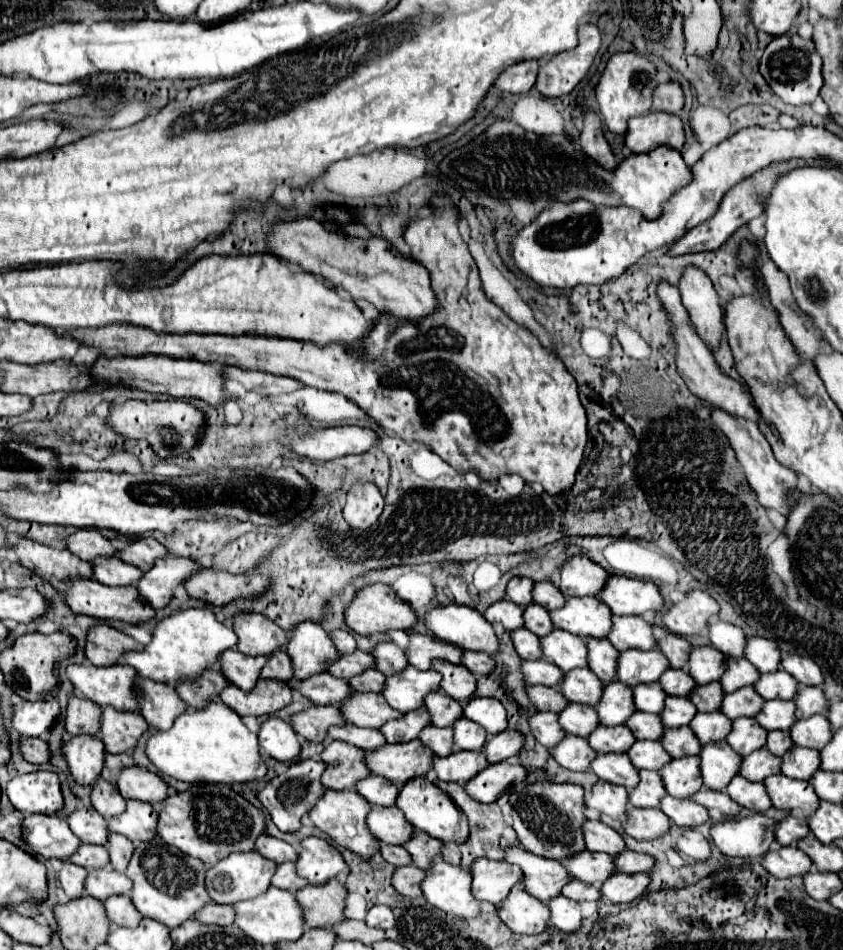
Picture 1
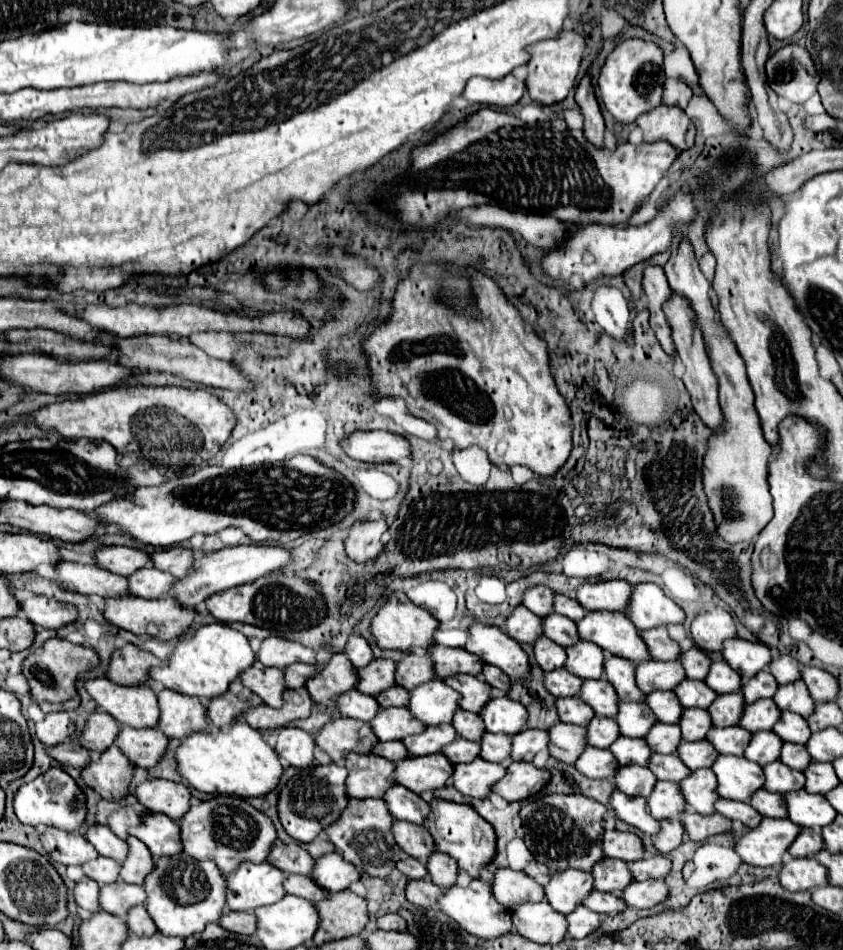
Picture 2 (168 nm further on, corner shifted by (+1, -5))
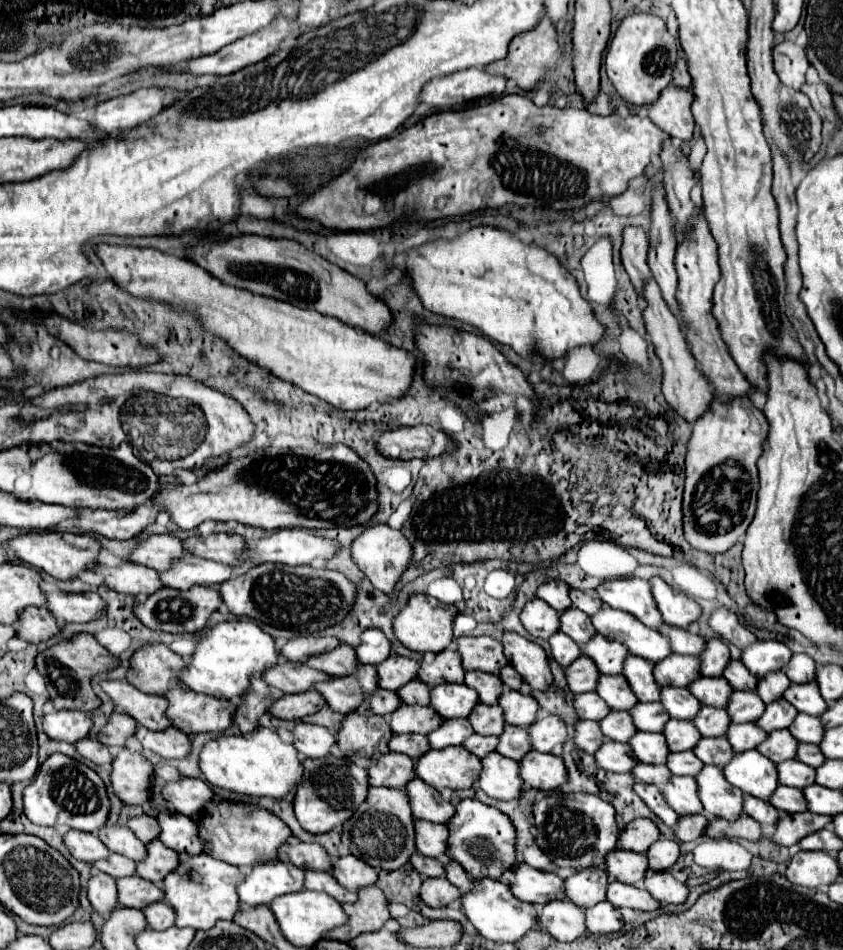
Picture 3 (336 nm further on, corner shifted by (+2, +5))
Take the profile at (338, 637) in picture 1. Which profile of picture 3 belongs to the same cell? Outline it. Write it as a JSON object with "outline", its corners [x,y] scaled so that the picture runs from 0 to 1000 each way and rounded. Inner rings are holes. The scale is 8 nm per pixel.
{"outline":[[[433,663],[428,667],[428,678],[423,680],[423,691],[431,699],[452,699],[464,688],[464,676],[452,663]]]}

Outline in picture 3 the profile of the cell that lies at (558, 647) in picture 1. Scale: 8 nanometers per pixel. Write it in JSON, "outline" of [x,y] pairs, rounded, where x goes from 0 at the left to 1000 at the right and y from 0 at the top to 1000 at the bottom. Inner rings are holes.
{"outline":[[[706,667],[706,672],[701,672],[701,676],[692,680],[692,688],[706,695],[713,709],[737,709],[739,693],[744,693],[744,688],[749,686],[739,678]]]}

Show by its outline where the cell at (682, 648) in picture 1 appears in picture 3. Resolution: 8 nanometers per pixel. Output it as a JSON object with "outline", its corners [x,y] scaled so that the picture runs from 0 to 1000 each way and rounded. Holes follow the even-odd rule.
{"outline":[[[855,672],[841,674],[839,682],[832,691],[832,709],[834,712],[855,712],[858,701],[862,701],[862,695],[867,695],[867,691],[865,691],[865,682],[858,678],[858,674]]]}

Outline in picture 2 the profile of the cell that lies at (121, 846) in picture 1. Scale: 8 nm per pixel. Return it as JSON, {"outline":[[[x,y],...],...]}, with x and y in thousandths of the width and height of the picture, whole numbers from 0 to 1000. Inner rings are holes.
{"outline":[[[152,880],[149,882],[152,888],[152,901],[145,907],[145,916],[142,916],[142,924],[152,931],[168,931],[171,922],[183,914],[180,909],[180,899],[173,893],[173,888],[168,888],[164,882]]]}

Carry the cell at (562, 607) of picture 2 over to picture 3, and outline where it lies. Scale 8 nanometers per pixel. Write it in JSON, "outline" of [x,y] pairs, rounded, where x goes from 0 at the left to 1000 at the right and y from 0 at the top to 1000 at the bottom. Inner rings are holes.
{"outline":[[[677,621],[677,632],[680,632],[680,638],[692,642],[694,646],[708,646],[718,636],[715,632],[708,627],[708,625],[696,625],[696,623],[689,623],[689,621]]]}

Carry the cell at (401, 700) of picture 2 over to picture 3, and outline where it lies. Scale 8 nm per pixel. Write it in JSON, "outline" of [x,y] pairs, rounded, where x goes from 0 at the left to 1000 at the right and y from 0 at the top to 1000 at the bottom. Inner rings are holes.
{"outline":[[[490,716],[485,720],[480,720],[476,726],[471,726],[473,735],[480,741],[499,741],[499,743],[509,743],[511,741],[511,724],[497,716]]]}

